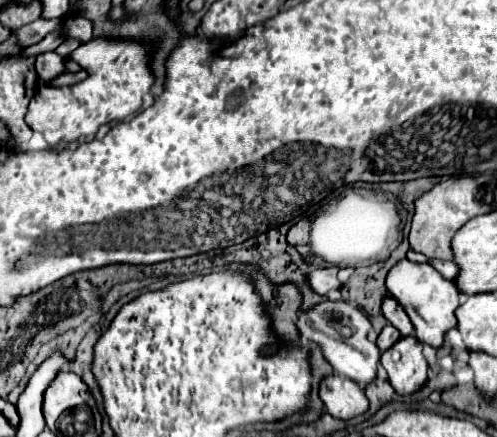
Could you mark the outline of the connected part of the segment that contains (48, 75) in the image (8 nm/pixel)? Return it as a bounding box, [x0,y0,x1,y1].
[35,52,67,86]

